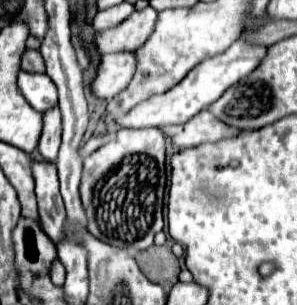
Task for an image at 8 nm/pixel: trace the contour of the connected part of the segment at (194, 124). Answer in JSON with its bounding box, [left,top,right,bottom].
[162,110,240,148]

